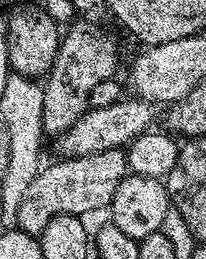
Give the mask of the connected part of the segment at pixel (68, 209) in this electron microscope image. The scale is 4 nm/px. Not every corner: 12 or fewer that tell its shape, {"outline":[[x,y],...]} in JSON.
{"outline":[[124,148],[57,159],[30,182],[16,228],[107,209]]}

